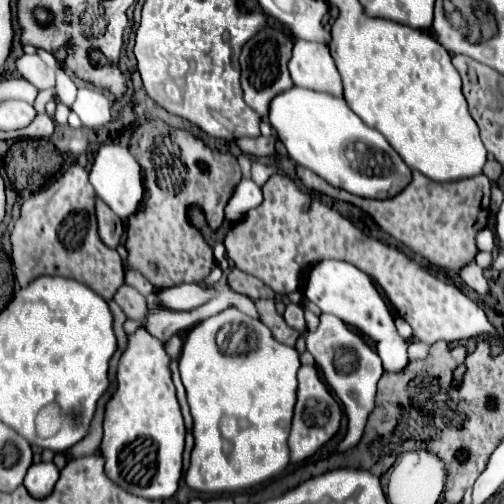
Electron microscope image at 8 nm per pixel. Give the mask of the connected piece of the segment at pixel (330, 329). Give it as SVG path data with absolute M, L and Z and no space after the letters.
M286 304L284 320L292 328L296 328L296 330L300 330L304 334L308 352L314 356L316 364L320 366L328 386L340 398L346 416L366 416L368 418L368 414L374 410L376 384L378 384L378 380L382 376L380 356L362 340L360 334L346 328L346 324L340 318L332 316L332 314L322 314L320 316L320 326L316 328L316 332L306 330L304 314L302 314L300 304Z

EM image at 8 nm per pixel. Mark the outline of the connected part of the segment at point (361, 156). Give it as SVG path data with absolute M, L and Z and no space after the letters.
M294 86L272 100L270 124L296 164L310 168L328 184L350 194L384 200L402 192L412 180L410 168L404 164L404 160L394 152L380 132L366 126L348 108L344 98Z

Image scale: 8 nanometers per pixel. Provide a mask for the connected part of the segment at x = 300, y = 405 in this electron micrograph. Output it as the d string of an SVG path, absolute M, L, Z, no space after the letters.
M300 366L298 370L298 402L294 410L292 420L292 432L288 438L290 446L290 460L302 462L308 456L312 456L316 450L320 450L338 430L342 422L342 408L326 388L326 384L320 380L320 374L316 366Z

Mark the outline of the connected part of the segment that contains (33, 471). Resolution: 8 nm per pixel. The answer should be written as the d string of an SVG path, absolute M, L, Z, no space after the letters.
M40 462L32 464L28 470L28 476L24 478L24 486L34 498L46 498L52 494L58 480L58 468L52 462Z

